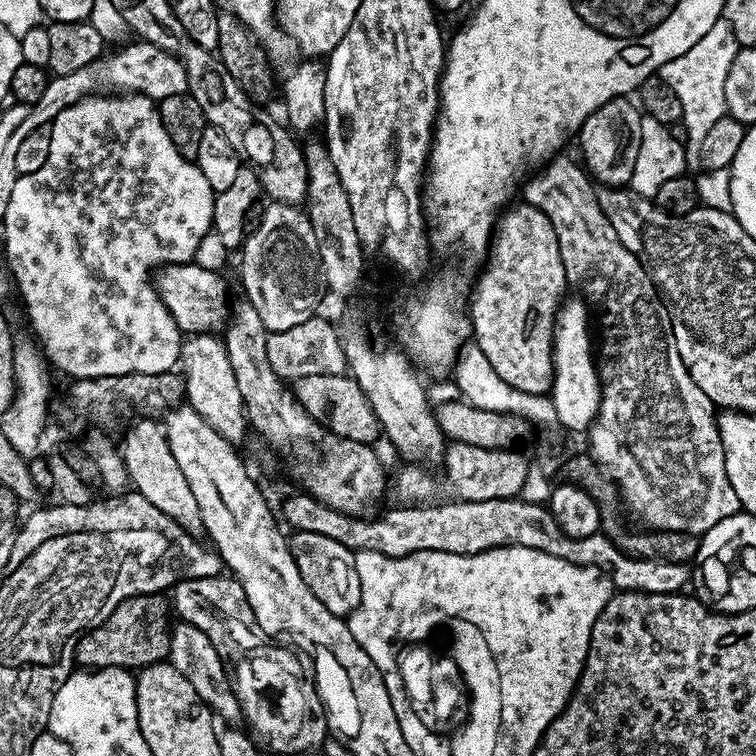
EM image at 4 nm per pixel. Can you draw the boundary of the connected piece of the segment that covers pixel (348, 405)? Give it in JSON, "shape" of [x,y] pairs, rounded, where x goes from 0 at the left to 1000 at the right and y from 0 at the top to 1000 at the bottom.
{"shape":[[[413,495],[410,499],[399,499],[390,504],[389,522],[392,530],[402,538],[407,550],[414,550],[422,561],[431,562],[433,570],[440,577],[450,577],[455,582],[467,582],[475,587],[499,586],[497,581],[504,581],[505,567],[503,556],[495,548],[495,542],[489,537],[489,532],[484,526],[484,521],[479,516],[479,511],[474,511],[474,505],[468,499],[459,495],[443,497],[442,495]]]}

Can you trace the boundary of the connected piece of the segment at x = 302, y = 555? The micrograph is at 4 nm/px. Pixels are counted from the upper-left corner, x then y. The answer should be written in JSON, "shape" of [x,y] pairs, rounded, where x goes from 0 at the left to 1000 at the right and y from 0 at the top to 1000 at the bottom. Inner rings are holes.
{"shape":[[[388,702],[381,721],[389,733],[389,743],[394,749],[394,759],[399,759],[399,770],[415,780],[415,791],[437,807],[437,812],[454,815],[466,813],[466,810],[479,791],[479,775],[471,753],[468,730],[451,717],[442,716],[429,706]]]}

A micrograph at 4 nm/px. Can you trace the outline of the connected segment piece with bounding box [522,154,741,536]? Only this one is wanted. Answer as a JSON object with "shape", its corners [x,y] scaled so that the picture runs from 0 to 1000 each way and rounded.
{"shape":[[[746,204],[731,206],[692,245],[690,259],[693,254],[692,263],[716,275],[722,288],[728,288],[733,310],[738,310],[738,331],[743,336],[743,352],[753,377],[769,386],[766,390],[772,402],[787,417],[788,413],[794,417],[791,491],[796,526],[788,554],[775,571],[778,587],[783,591],[779,593],[780,602],[817,642],[827,673],[835,681],[837,677],[852,692],[853,700],[926,709],[955,685],[980,676],[976,653],[971,653],[971,643],[966,643],[958,620],[950,550],[942,529],[923,516],[905,480],[892,474],[889,431],[876,417],[862,369],[847,344],[833,336],[833,331],[823,325],[817,310],[812,310],[807,288],[796,283],[782,231],[763,213],[762,217],[750,212]]]}

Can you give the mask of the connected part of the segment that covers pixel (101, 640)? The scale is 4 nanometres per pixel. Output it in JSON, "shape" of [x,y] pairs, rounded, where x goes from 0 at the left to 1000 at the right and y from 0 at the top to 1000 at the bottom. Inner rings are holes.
{"shape":[[[187,786],[167,791],[128,831],[119,831],[101,848],[99,877],[111,886],[167,884],[184,886],[196,878],[216,874],[225,845],[225,799],[212,788]]]}

